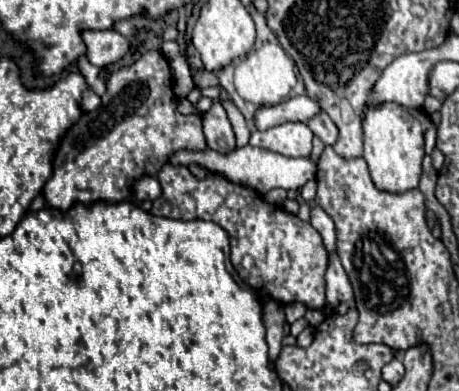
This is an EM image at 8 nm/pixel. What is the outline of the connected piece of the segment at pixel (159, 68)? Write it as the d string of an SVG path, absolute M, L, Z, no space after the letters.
M145 52L135 64L123 66L107 78L107 90L101 106L83 114L59 140L53 154L53 176L43 186L43 198L49 208L67 212L75 204L91 206L95 202L121 202L131 196L131 186L141 176L157 176L167 158L177 150L205 150L201 118L177 112L177 98L171 88L171 68L161 52Z

